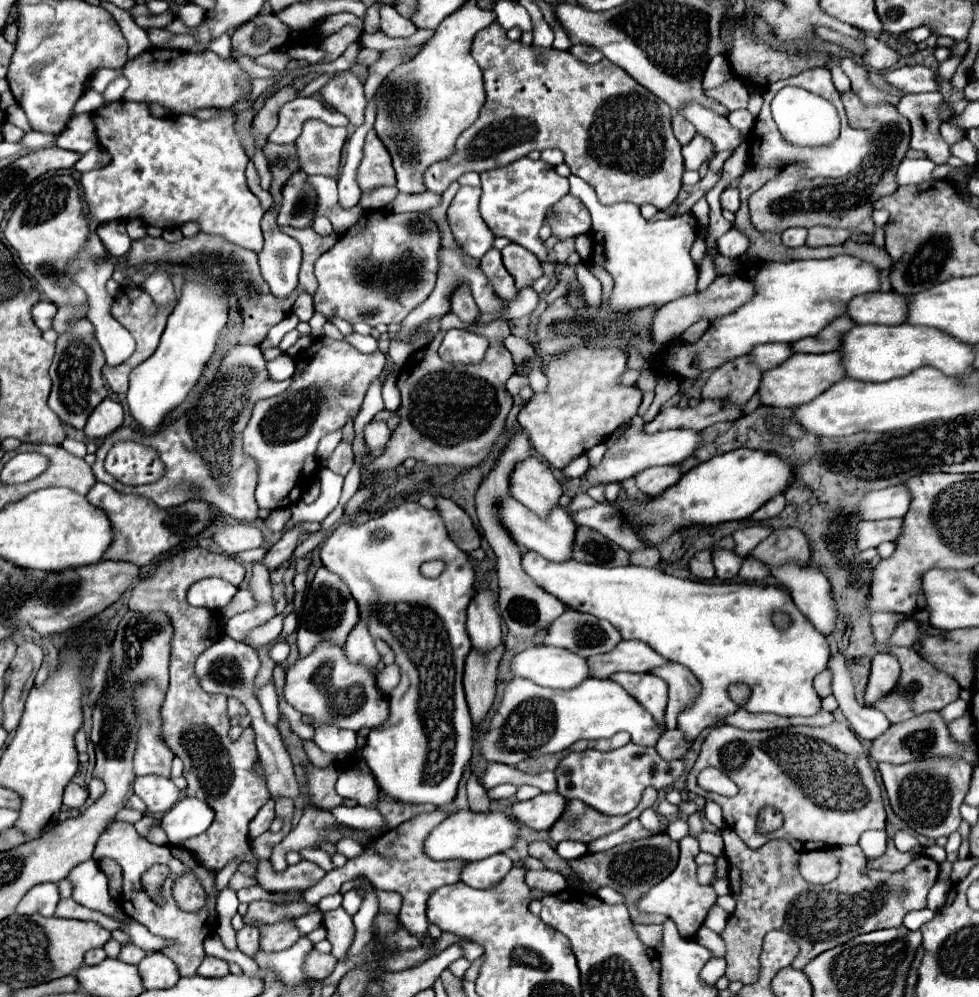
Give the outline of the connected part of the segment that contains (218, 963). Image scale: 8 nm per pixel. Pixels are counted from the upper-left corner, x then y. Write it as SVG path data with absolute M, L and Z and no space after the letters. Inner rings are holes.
M206 956L206 960L200 964L198 968L198 974L200 976L206 976L206 978L222 978L222 976L228 976L230 970L228 970L228 962L220 960L220 958L212 958L212 956Z

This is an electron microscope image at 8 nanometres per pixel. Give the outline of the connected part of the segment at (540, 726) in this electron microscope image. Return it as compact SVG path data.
M514 678L508 682L502 702L496 708L490 724L480 726L480 730L476 734L476 744L478 744L480 754L486 762L502 762L508 766L516 766L518 762L528 760L528 758L538 758L544 754L562 752L578 740L612 738L616 732L622 732L622 730L626 730L632 736L632 742L638 746L654 746L656 740L660 738L654 718L630 694L626 694L626 690L620 684L616 684L612 680L588 678L586 682L578 684L578 688L552 690L552 688L538 686L530 680L524 680L524 678Z

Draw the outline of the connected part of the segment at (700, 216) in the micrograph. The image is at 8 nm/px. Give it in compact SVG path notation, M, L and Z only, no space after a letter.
M700 198L700 200L696 202L696 206L692 208L692 212L694 212L694 216L696 216L698 224L702 224L702 226L706 228L706 230L704 230L704 234L708 236L708 232L710 232L710 228L708 228L708 224L710 224L710 206L708 206L706 198Z

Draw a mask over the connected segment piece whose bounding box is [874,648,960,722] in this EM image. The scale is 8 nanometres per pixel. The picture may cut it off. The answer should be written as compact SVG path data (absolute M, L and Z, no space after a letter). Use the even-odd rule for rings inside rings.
M890 648L890 654L894 654L900 662L898 684L890 694L886 694L882 700L878 700L878 704L874 704L874 708L884 712L890 722L904 722L928 710L942 710L960 696L958 682L950 674L938 672L938 668L920 658L912 648Z

